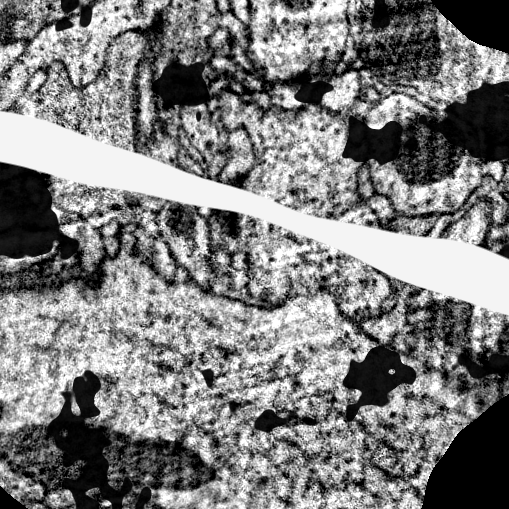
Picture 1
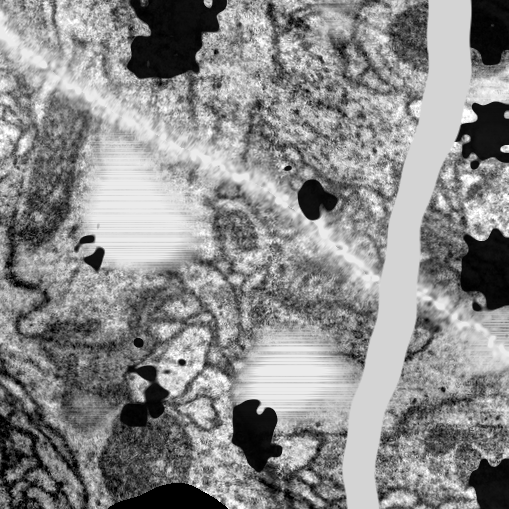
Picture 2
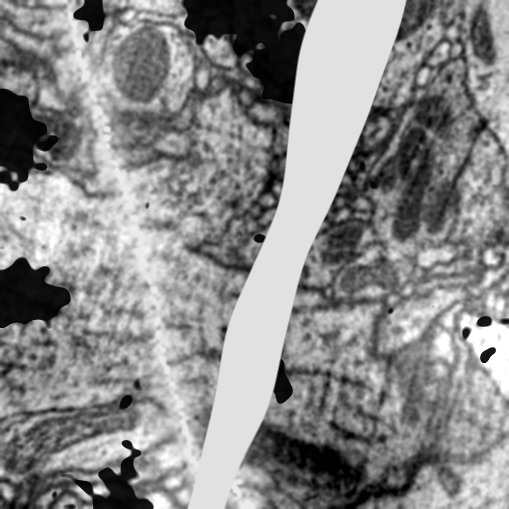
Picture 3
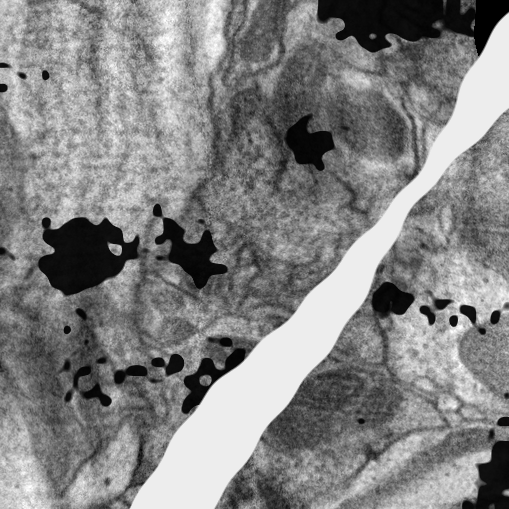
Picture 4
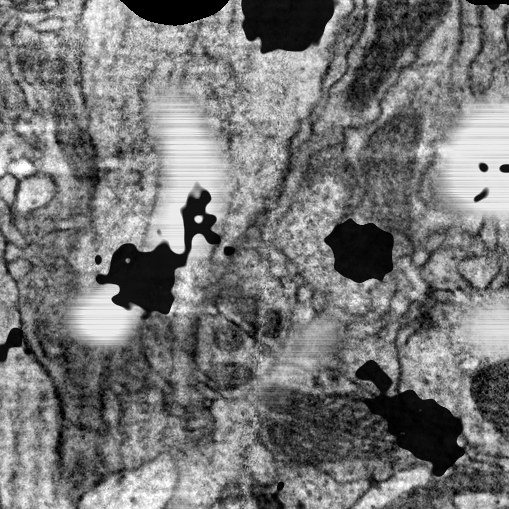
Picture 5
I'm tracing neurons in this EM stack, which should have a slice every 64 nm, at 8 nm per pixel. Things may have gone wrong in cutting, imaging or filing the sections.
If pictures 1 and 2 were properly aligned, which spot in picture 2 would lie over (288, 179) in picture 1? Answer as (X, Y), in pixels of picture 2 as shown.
(361, 151)

